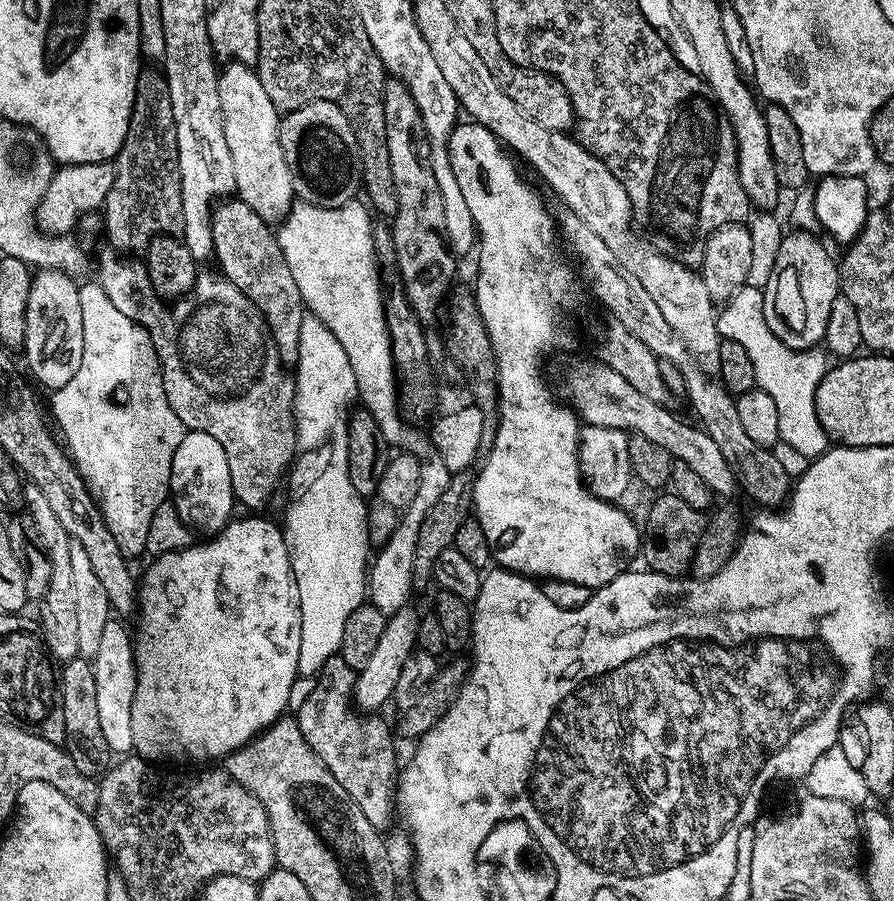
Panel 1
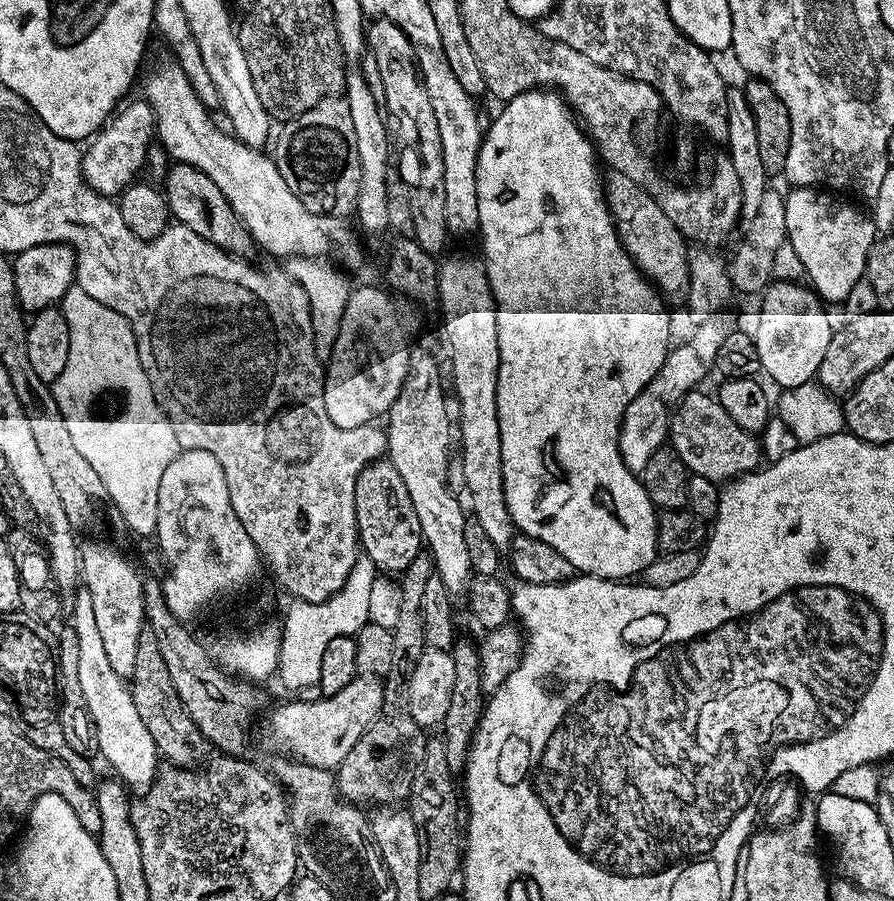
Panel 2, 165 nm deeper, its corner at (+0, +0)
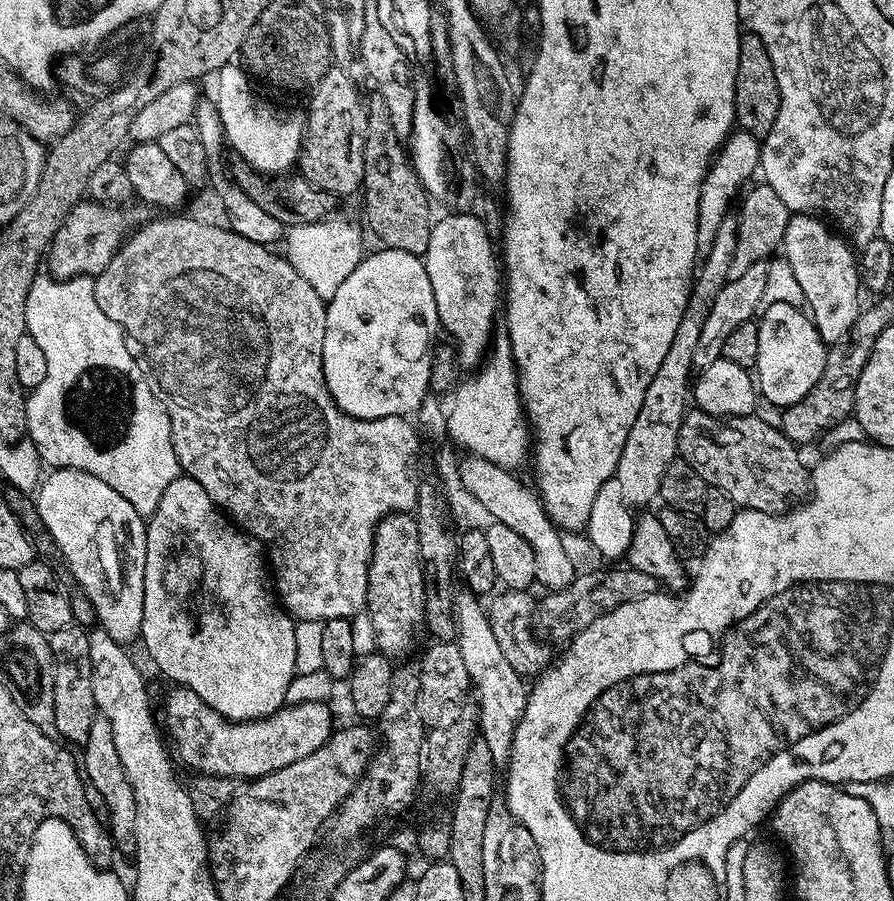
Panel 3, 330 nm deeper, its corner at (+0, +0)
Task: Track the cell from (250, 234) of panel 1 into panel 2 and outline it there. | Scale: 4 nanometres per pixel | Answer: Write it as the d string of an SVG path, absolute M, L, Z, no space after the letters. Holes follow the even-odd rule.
M173 163L162 177L162 191L175 223L185 224L190 230L194 230L194 234L206 238L214 246L224 252L231 252L234 256L247 257L247 252L254 248L251 234L230 206L226 194L222 194L219 186L201 168L192 164Z

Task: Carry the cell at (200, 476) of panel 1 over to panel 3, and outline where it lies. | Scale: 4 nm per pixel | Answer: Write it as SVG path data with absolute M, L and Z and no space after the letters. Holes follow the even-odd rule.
M183 474L176 477L162 494L154 514L147 521L148 533L146 534L146 586L144 587L144 601L142 602L142 630L140 640L148 651L150 659L156 663L156 668L164 676L172 679L171 683L194 690L210 706L230 721L260 720L285 707L286 688L296 674L294 666L294 630L297 621L284 611L275 591L273 581L270 579L270 568L266 563L266 549L259 540L251 534L241 530L225 513L217 508L216 503L194 482L194 478Z

